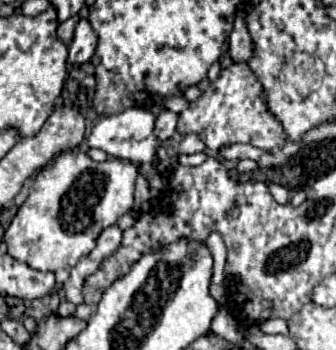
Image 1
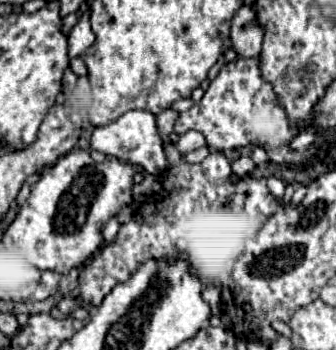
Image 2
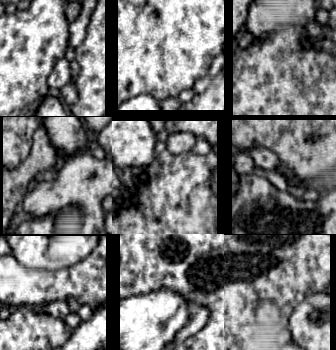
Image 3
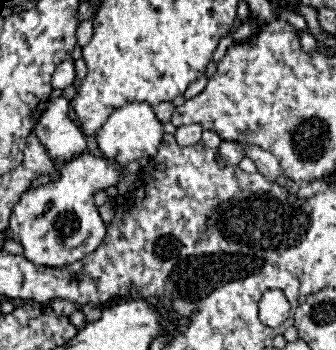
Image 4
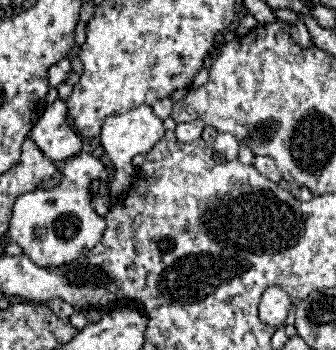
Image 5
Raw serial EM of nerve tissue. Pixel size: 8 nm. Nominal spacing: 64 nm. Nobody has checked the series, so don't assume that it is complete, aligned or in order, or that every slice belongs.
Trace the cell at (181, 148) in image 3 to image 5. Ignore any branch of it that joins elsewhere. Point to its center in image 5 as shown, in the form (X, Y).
(189, 132)

